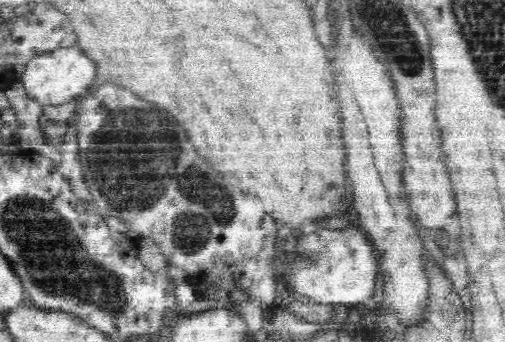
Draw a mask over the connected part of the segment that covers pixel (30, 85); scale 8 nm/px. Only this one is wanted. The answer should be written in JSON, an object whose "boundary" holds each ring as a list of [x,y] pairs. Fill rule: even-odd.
{"boundary":[[[77,45],[53,49],[30,60],[20,81],[28,94],[38,98],[42,105],[64,104],[84,95],[98,81],[97,62]]]}

